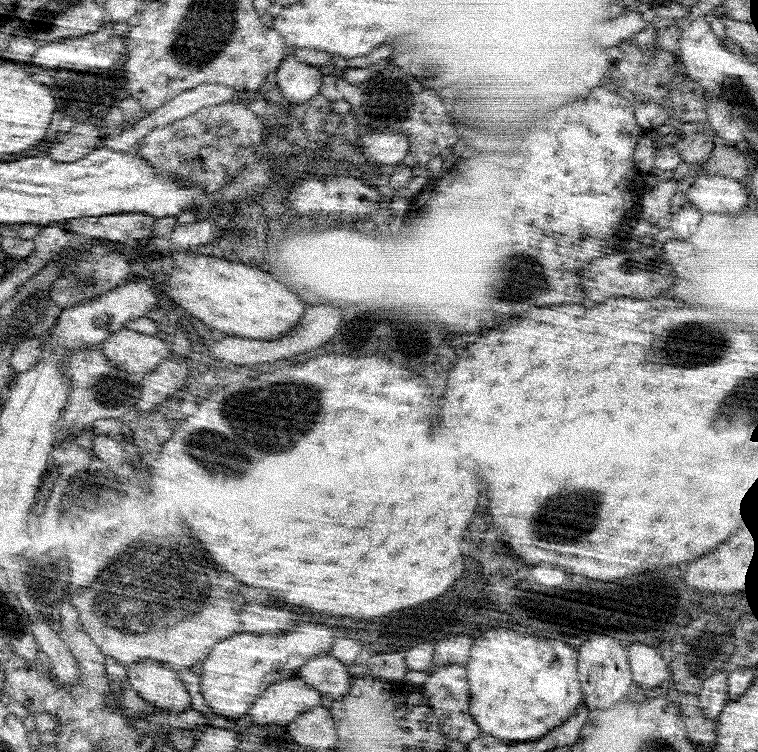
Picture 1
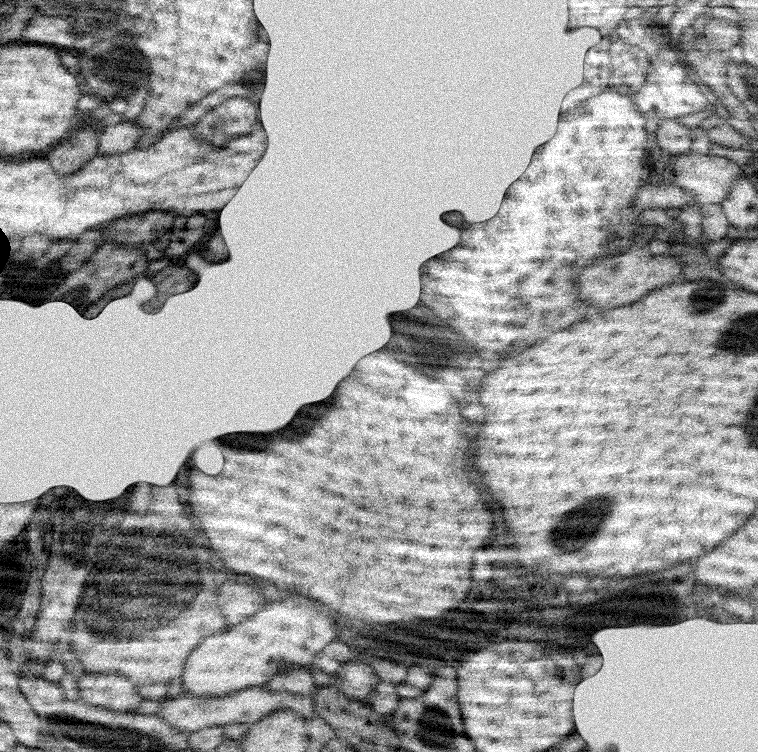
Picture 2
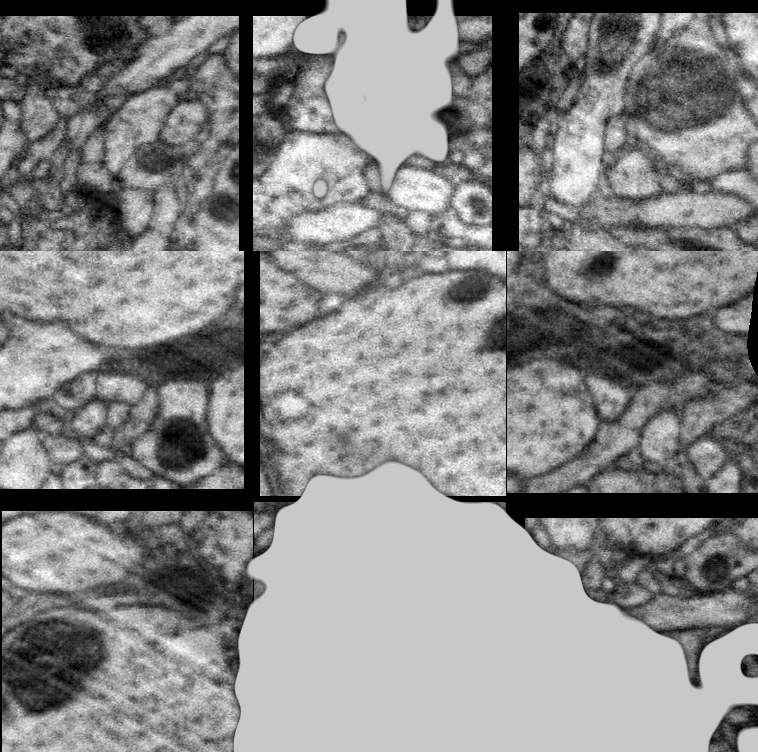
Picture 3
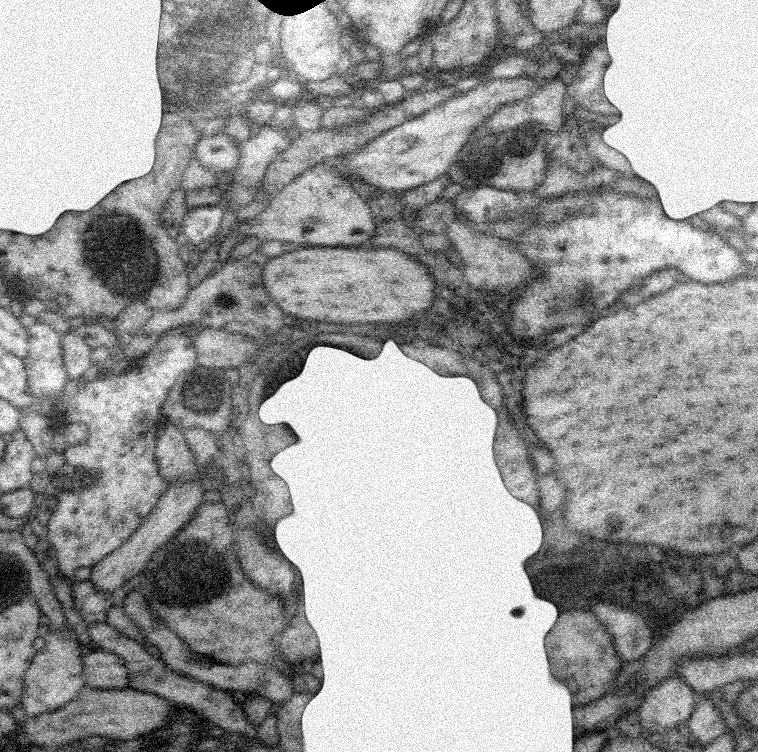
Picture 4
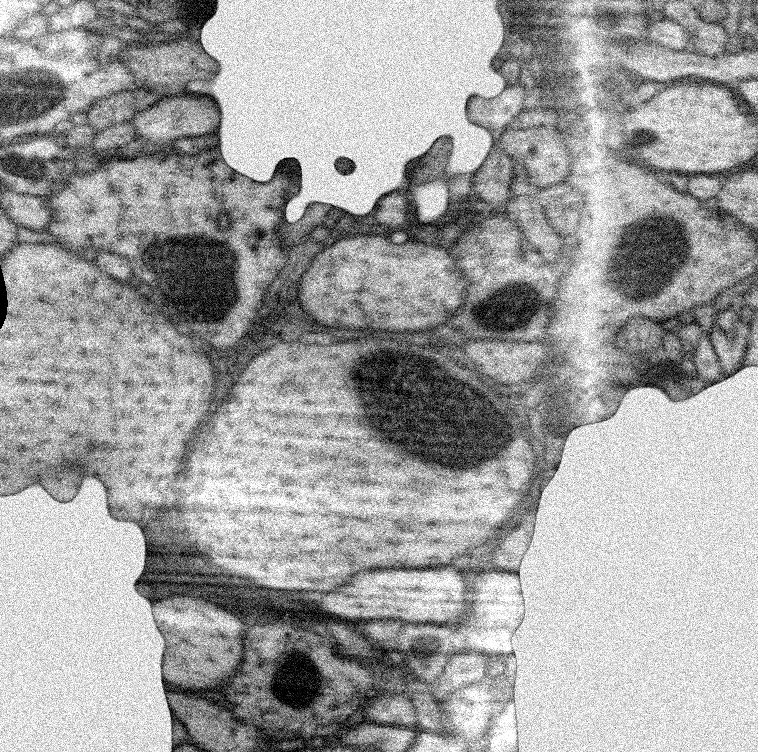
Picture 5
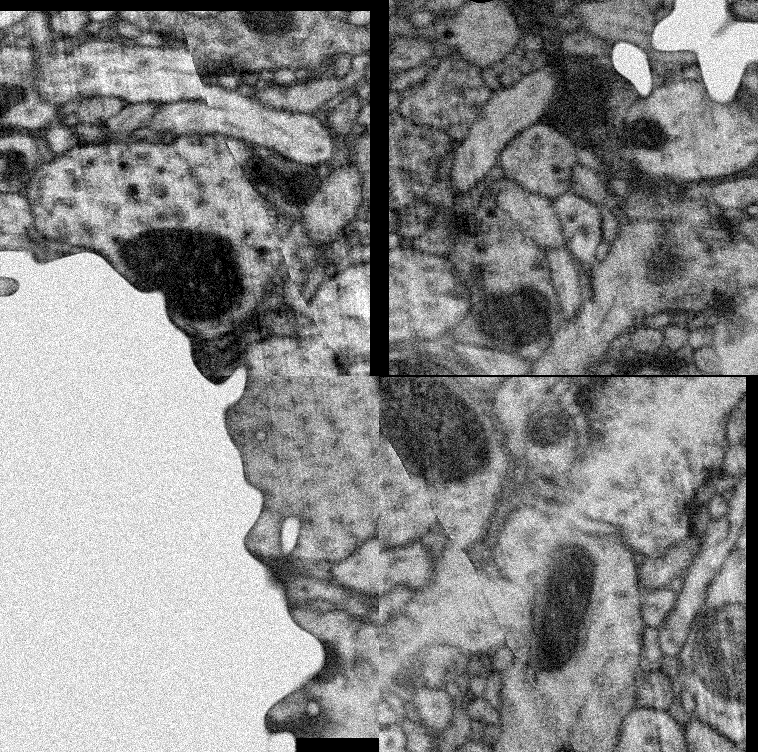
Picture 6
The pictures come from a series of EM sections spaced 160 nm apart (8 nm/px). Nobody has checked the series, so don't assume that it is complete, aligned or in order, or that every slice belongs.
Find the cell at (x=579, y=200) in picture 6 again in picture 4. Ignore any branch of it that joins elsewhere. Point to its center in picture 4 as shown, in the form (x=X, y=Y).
(x=202, y=223)

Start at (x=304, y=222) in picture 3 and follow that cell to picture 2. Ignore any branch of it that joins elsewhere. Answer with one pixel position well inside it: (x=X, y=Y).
(x=652, y=197)

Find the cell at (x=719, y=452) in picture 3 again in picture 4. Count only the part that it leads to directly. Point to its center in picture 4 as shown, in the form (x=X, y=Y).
(x=706, y=724)

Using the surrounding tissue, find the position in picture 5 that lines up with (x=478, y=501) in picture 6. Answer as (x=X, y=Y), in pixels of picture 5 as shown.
(x=486, y=492)

